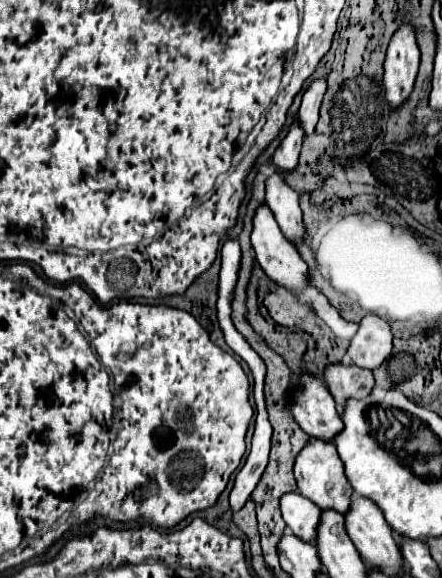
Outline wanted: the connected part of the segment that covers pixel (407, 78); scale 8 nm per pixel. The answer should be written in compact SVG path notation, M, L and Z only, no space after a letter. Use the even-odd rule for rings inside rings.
M402 24L388 44L384 62L386 100L392 108L398 108L412 92L418 64L420 50L416 44L416 32L412 24Z

